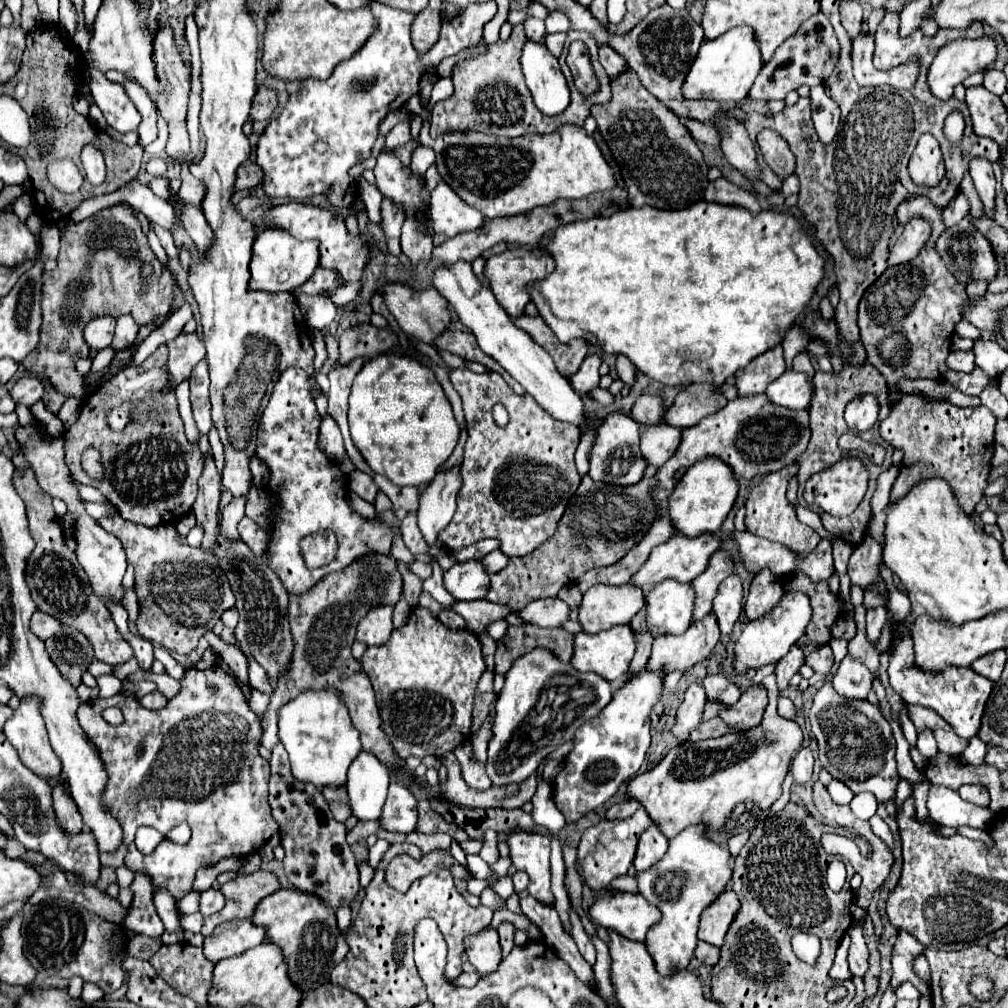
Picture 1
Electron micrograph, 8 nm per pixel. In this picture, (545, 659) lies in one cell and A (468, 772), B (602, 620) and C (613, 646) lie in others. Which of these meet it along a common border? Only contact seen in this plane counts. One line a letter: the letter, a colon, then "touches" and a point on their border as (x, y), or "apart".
A: touches (487, 774)
B: apart
C: touches (592, 671)

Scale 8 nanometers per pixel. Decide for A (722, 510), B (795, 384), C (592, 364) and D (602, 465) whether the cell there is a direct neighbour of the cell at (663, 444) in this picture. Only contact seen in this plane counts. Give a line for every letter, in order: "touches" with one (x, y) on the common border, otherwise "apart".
A: apart
B: apart
C: apart
D: touches (640, 448)

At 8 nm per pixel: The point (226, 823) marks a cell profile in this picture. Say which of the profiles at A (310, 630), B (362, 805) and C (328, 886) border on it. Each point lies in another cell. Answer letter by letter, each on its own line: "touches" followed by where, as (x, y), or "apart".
A: touches (262, 730)
B: apart
C: touches (268, 799)

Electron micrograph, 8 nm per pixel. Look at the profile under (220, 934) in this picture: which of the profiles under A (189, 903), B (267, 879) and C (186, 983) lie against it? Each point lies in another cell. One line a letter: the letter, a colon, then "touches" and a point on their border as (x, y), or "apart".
A: apart
B: touches (225, 922)
C: touches (207, 957)

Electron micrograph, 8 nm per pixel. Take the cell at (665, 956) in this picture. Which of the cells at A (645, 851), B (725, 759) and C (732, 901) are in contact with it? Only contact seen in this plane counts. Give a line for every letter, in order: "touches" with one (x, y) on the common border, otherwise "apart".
A: touches (656, 861)
B: touches (706, 833)
C: touches (705, 909)

